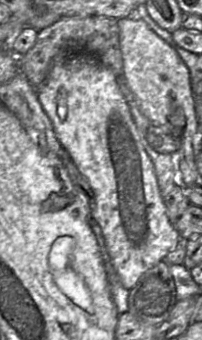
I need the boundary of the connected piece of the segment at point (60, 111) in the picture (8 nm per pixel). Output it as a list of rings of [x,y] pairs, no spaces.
[[[68,54],[52,65],[37,93],[57,139],[92,190],[92,219],[102,230],[107,252],[122,286],[130,291],[144,272],[165,260],[181,238],[168,219],[153,163],[141,143],[129,105],[119,89],[117,76],[88,54]]]

